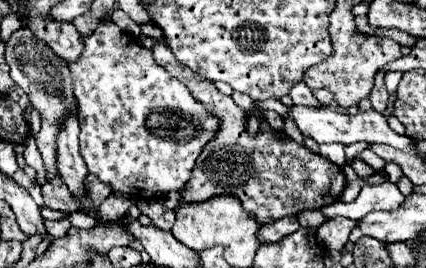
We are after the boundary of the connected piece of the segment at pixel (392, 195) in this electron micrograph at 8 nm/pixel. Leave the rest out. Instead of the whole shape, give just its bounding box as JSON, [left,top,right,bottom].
[321,182,405,218]

